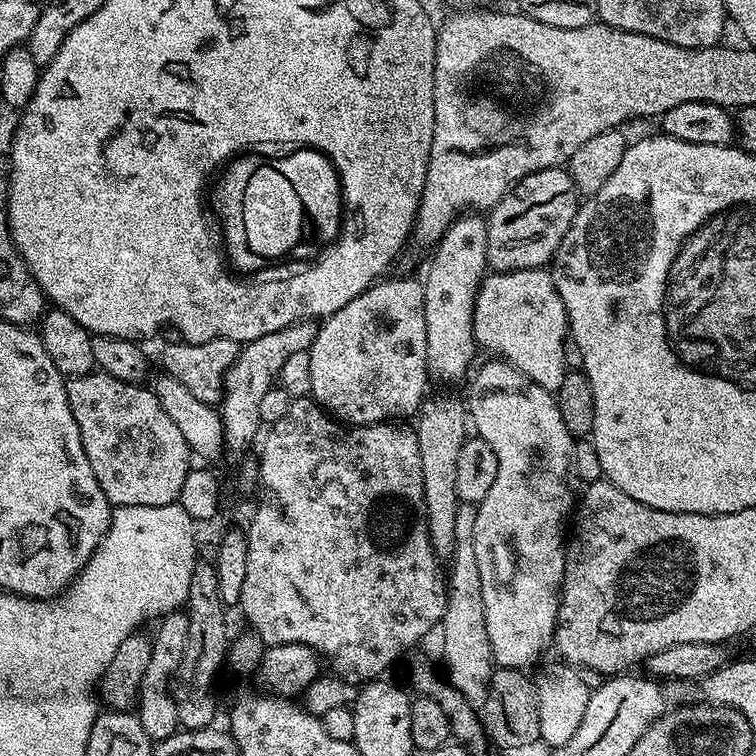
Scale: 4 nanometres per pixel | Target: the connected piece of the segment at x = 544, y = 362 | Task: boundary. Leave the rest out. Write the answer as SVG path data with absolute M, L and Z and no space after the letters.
M527 268L485 275L476 290L474 338L493 357L513 364L538 386L555 393L566 371L564 340L569 339L568 315L552 281L551 271Z

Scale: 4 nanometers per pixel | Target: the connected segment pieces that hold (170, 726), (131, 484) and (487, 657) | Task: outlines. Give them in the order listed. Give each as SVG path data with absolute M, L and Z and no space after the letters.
M183 611L169 612L159 621L160 629L152 636L150 662L146 665L146 674L142 674L142 686L134 709L136 717L142 722L142 730L153 742L170 738L180 728L178 710L172 701L170 685L174 670L178 670L178 662L182 658L182 650L186 647L186 626L188 617Z
M93 370L85 376L74 376L67 381L66 398L70 402L74 422L78 422L78 434L82 438L82 450L86 450L86 458L90 458L90 470L94 470L94 478L98 478L98 486L102 486L102 494L106 494L109 504L117 508L167 508L179 501L182 484L190 469L190 449L186 438L182 438L182 430L178 430L170 414L162 410L162 402L151 387L140 382L131 384L105 372Z
M461 511L458 517L458 543L454 555L451 557L452 577L447 577L446 591L448 594L448 606L444 613L442 629L444 628L444 668L446 679L452 687L457 688L462 695L474 706L483 705L488 693L488 680L494 671L494 661L490 642L486 638L486 624L484 622L484 607L482 606L482 582L478 582L478 562L474 562L474 518L475 511Z

